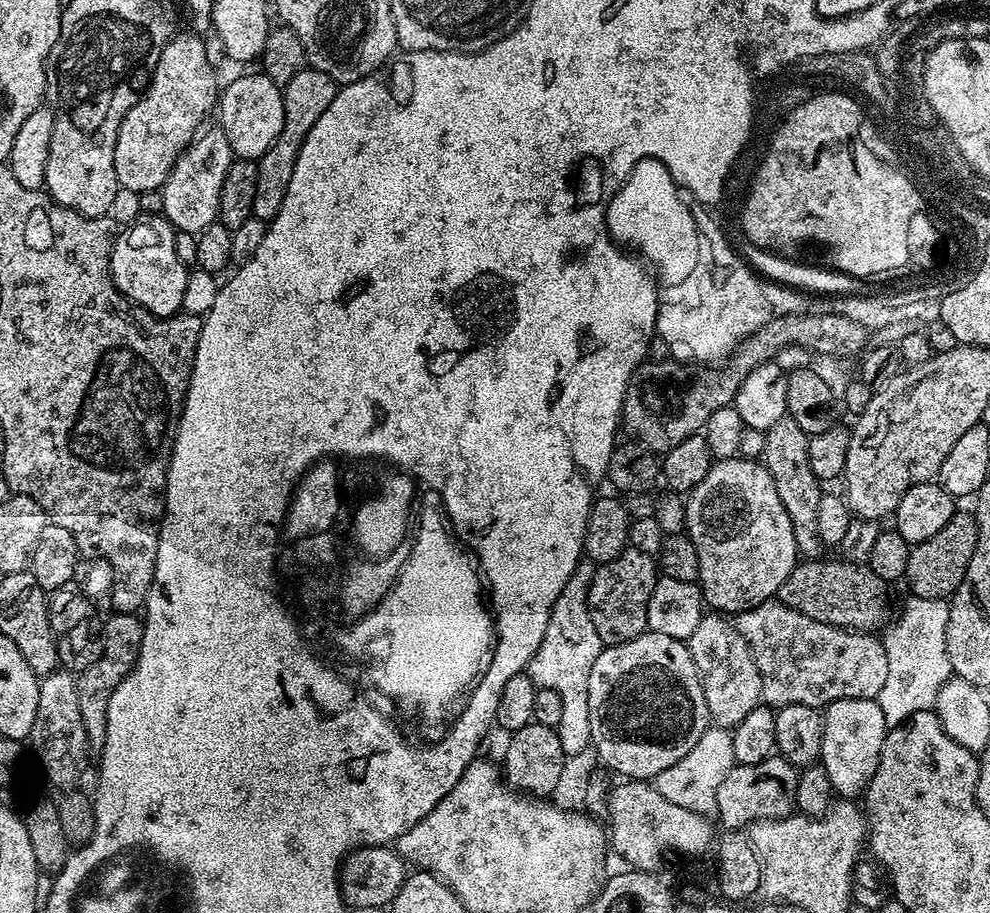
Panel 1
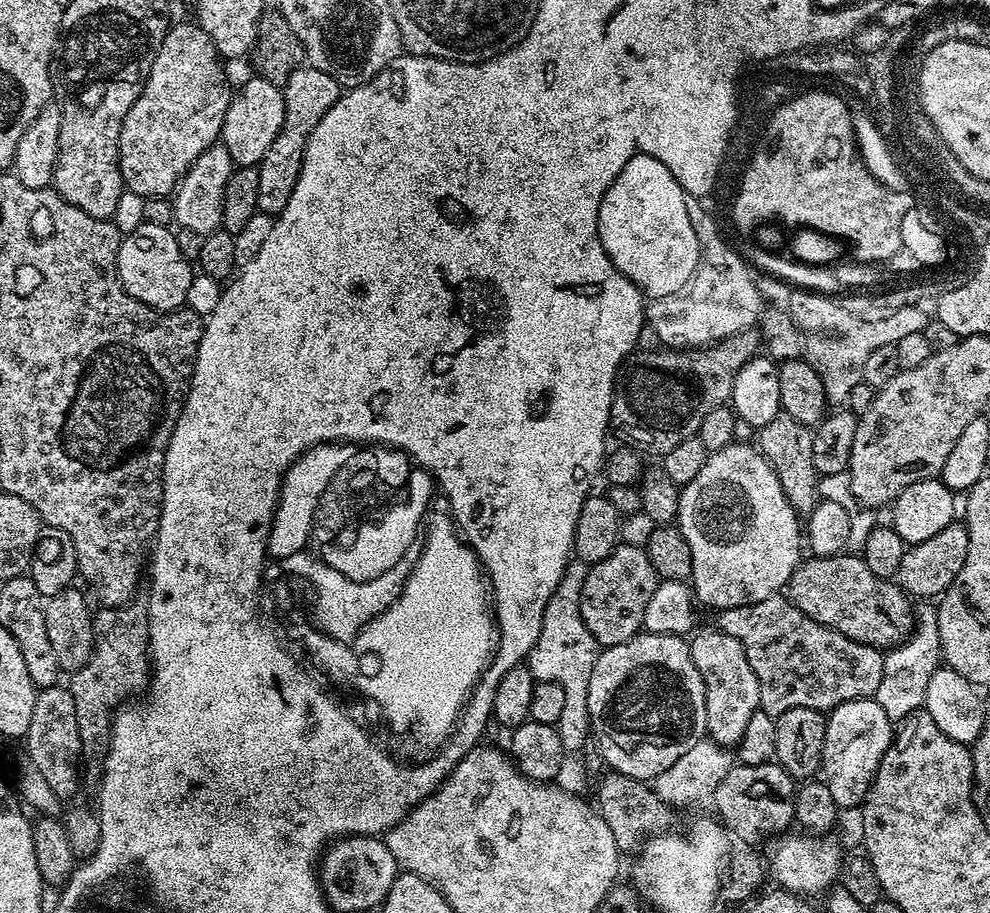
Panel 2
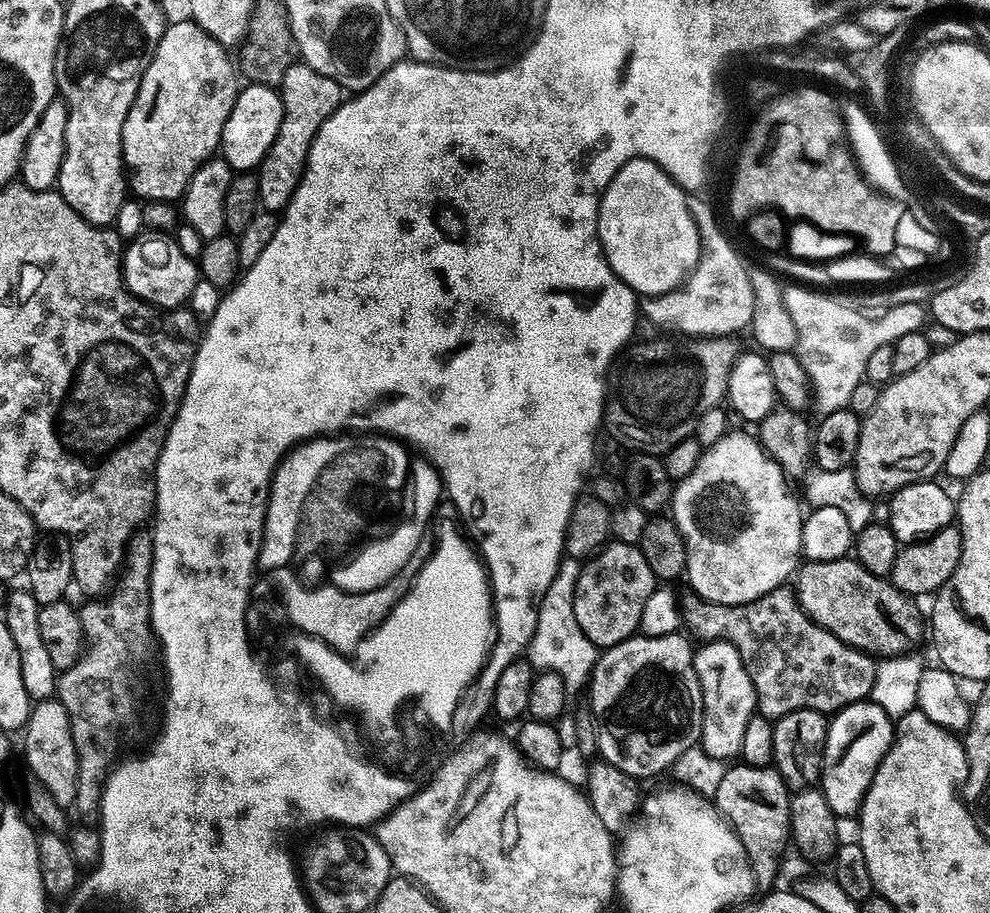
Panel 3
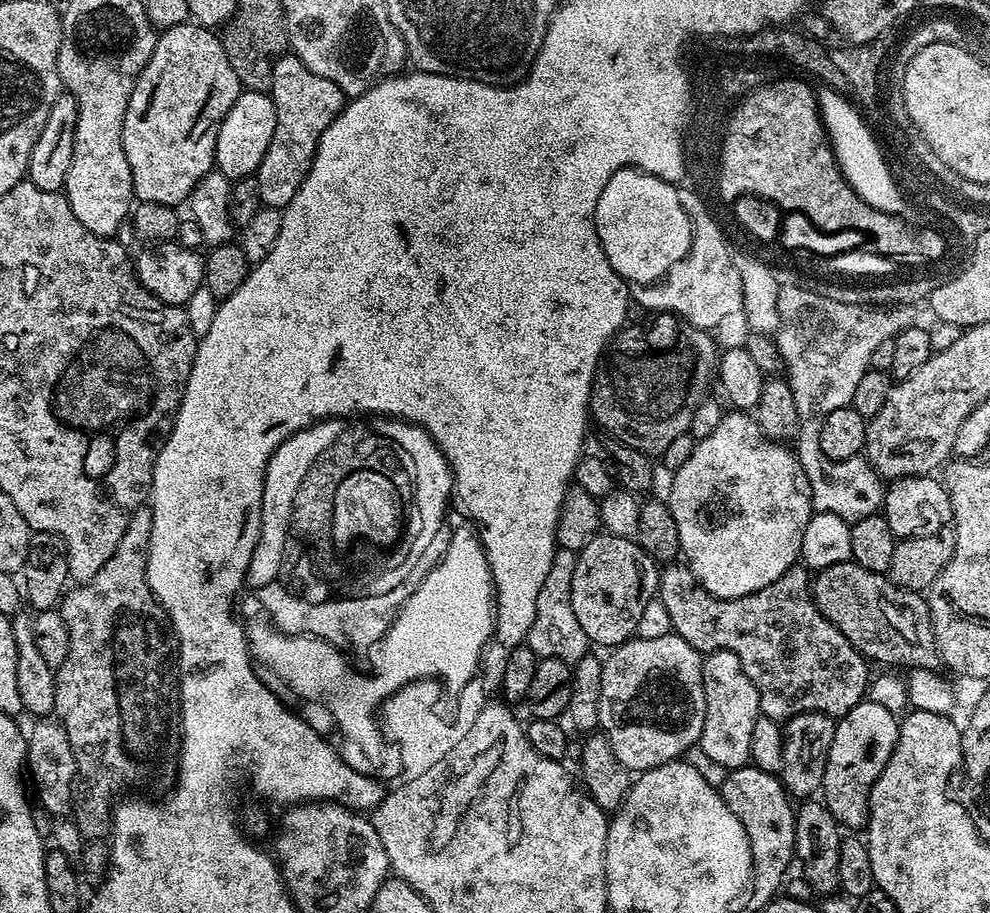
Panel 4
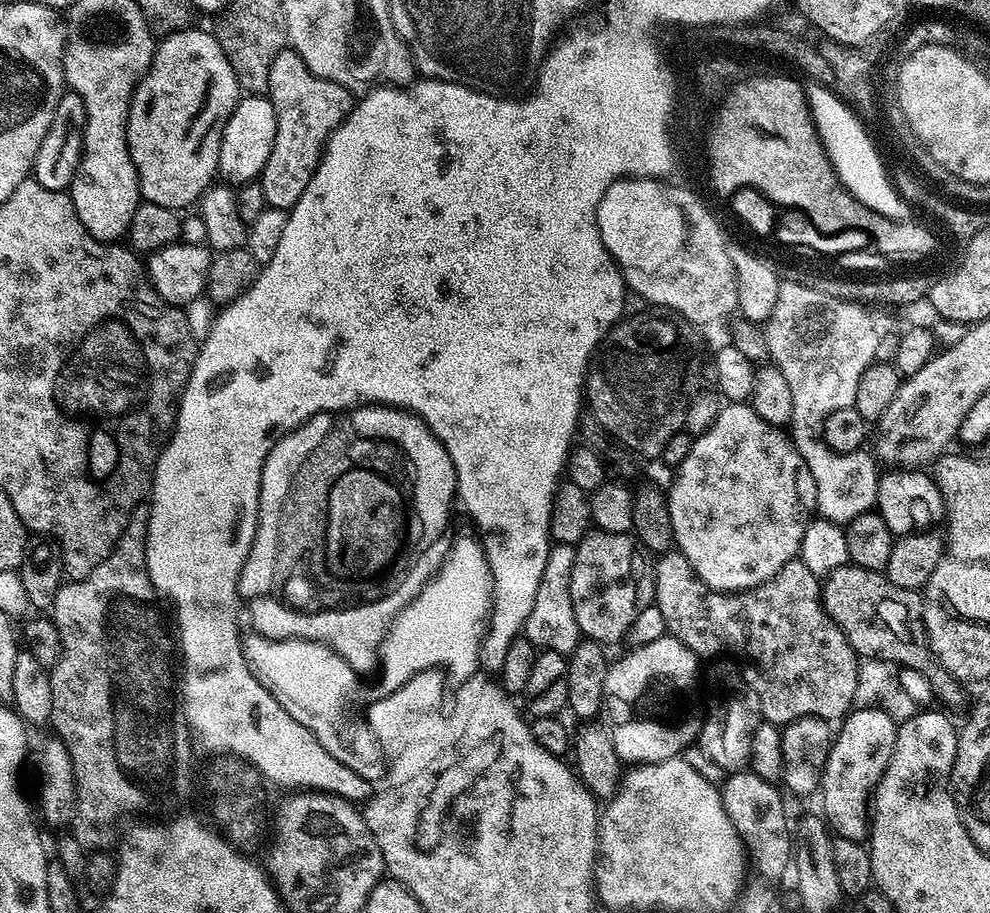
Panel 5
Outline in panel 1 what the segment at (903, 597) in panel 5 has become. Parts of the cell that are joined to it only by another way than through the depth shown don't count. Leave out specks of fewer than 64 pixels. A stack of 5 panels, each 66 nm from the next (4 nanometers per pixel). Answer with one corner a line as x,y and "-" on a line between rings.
808,558
799,561
794,570
787,575
786,581
779,587
776,598
781,604
798,610
815,621
826,622
849,630
874,630
888,614
887,581
884,581
865,563

